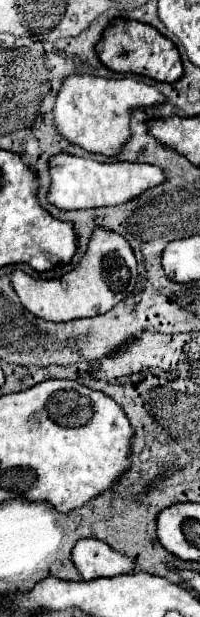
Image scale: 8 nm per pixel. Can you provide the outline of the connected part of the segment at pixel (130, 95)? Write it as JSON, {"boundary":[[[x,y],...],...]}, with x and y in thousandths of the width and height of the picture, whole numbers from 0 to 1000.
{"boundary":[[[455,122],[335,125],[295,144],[275,164],[275,206],[365,235],[415,238],[445,248],[505,248],[525,254],[575,254],[655,225],[655,183],[705,173],[805,170],[835,160],[775,141],[625,125],[625,128],[525,128]]]}

